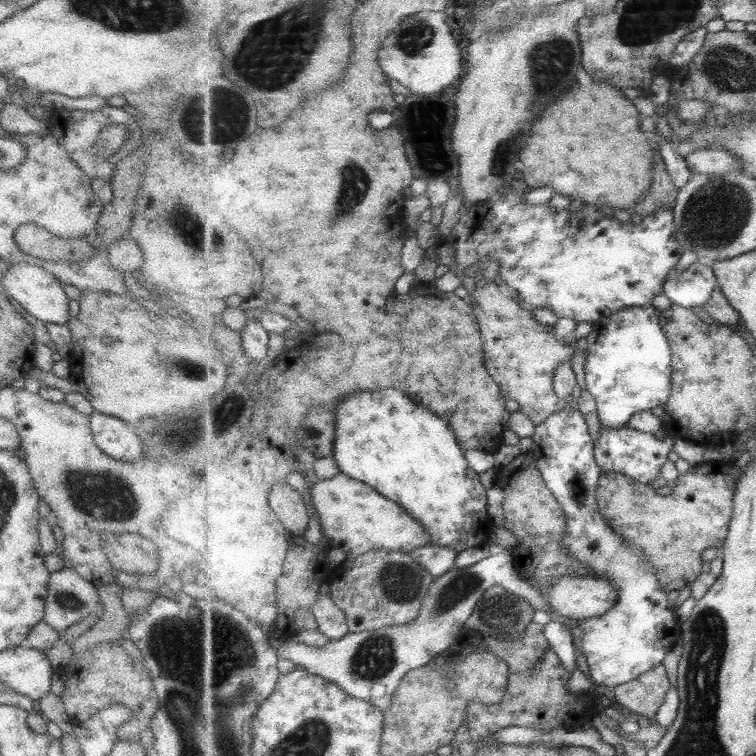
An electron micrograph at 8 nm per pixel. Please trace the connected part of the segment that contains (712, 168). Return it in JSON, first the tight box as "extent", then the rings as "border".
{"extent":[685,147,741,174],"border":[[[713,147],[702,148],[687,154],[685,162],[692,173],[700,174],[725,174],[725,172],[741,171],[741,159],[737,159],[734,154],[727,150]]]}

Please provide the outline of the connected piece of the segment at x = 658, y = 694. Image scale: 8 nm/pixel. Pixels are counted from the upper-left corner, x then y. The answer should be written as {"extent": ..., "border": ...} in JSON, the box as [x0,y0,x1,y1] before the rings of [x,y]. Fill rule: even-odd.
{"extent":[614,665,670,718],"border":[[[659,665],[635,681],[615,688],[614,697],[619,707],[629,710],[634,717],[656,718],[670,687],[666,666]]]}

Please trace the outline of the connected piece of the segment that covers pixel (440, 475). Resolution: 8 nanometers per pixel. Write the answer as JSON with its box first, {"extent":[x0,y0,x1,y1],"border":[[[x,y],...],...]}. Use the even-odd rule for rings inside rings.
{"extent":[333,388,496,552],"border":[[[393,388],[391,390],[363,391],[345,394],[341,398],[341,402],[337,404],[337,408],[335,408],[335,416],[337,417],[337,422],[335,424],[335,442],[333,442],[335,448],[333,448],[333,457],[339,463],[341,473],[355,478],[355,480],[366,482],[381,494],[387,494],[387,498],[399,502],[413,518],[417,518],[423,526],[427,526],[426,530],[431,535],[433,545],[450,547],[457,552],[463,552],[468,548],[488,544],[496,530],[495,522],[491,520],[490,511],[488,510],[488,490],[481,484],[478,472],[474,468],[471,468],[470,462],[456,437],[454,428],[446,419],[443,419],[439,414],[433,414],[429,407],[417,404],[414,399],[406,394],[406,391],[393,390]]]}

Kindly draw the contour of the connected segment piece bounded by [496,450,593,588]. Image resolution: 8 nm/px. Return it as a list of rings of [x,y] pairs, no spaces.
[[[528,450],[519,454],[511,464],[497,469],[496,474],[496,485],[506,494],[506,517],[503,525],[515,534],[518,541],[518,546],[511,548],[517,571],[523,579],[541,583],[543,588],[567,576],[593,576],[592,570],[571,556],[563,545],[564,536],[567,535],[567,515],[562,503],[555,498],[543,480],[536,460],[537,457]]]

